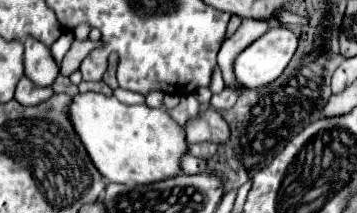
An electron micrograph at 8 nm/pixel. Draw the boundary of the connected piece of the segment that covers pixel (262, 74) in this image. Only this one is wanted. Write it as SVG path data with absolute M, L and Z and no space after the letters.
M286 27L268 29L234 59L236 79L254 89L272 83L282 75L298 45L298 37Z

